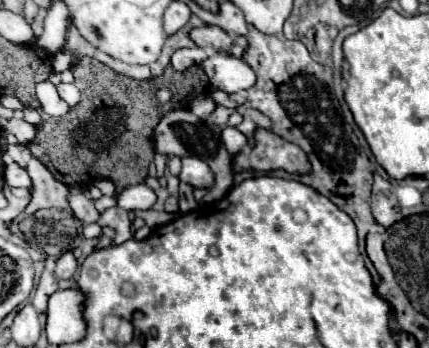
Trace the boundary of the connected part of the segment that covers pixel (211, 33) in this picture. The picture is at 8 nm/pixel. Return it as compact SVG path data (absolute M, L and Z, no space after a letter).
M201 26L201 28L193 30L191 40L201 48L211 46L215 50L229 50L235 42L235 38L231 38L227 32L223 32L217 26Z

